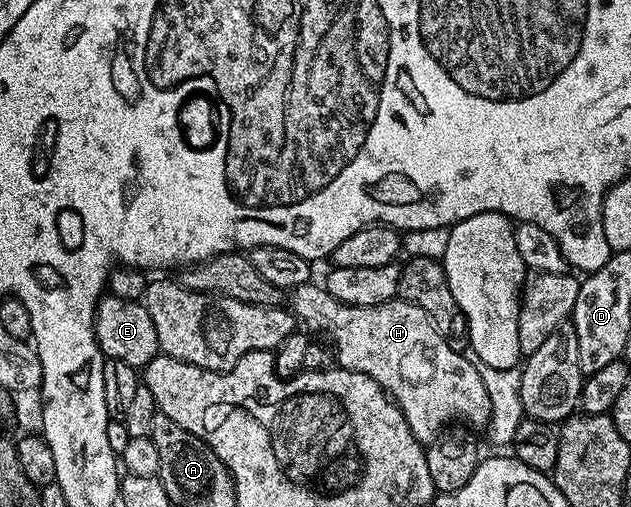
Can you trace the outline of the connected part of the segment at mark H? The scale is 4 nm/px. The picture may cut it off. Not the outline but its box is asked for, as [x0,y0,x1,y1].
[289,282,493,444]

